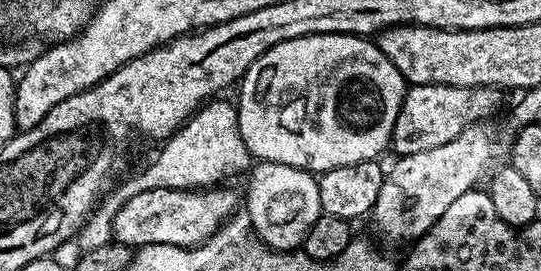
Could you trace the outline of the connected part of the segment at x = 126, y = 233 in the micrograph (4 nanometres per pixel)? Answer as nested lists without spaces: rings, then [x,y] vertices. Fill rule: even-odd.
[[[213,185],[207,189],[176,190],[147,189],[138,193],[114,215],[112,239],[133,249],[146,245],[178,245],[199,247],[213,233],[237,214],[236,195],[228,185]]]

